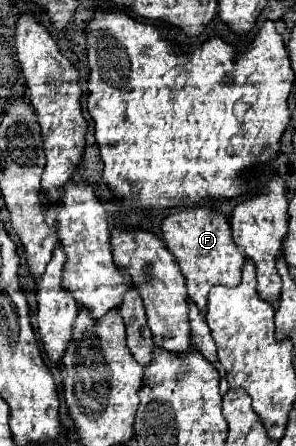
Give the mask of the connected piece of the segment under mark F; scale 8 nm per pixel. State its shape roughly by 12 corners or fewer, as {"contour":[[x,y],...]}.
{"contour":[[179,209],[161,231],[205,313],[213,285],[235,287],[245,255],[227,217]]}

